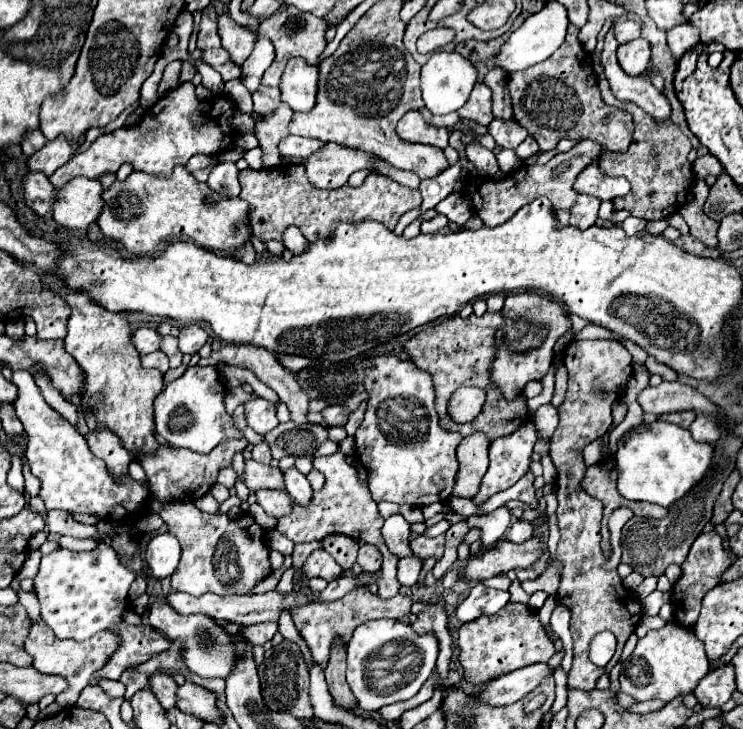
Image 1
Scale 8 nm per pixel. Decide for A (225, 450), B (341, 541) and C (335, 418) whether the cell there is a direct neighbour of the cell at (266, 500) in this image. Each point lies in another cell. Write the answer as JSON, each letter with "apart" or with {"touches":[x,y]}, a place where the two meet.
{"A":"apart","B":"apart","C":"apart"}

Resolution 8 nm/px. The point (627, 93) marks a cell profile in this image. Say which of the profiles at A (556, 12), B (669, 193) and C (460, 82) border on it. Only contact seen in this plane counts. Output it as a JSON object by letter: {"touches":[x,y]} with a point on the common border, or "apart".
{"A":"apart","B":{"touches":[634,103]},"C":"apart"}

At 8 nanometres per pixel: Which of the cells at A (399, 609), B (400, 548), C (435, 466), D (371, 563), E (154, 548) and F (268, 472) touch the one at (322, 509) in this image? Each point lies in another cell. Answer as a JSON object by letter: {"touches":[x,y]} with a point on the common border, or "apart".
{"A":{"touches":[387,598]},"B":{"touches":[386,544]},"C":{"touches":[370,494]},"D":{"touches":[378,551]},"E":"apart","F":"apart"}

